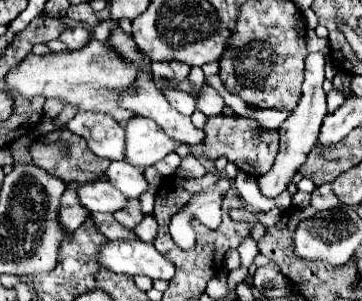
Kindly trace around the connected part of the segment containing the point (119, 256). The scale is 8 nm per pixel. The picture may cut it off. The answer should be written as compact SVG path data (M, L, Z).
M139 239L109 241L99 251L99 263L129 275L147 275L151 279L169 281L175 275L175 265L163 257L153 243L143 243Z

